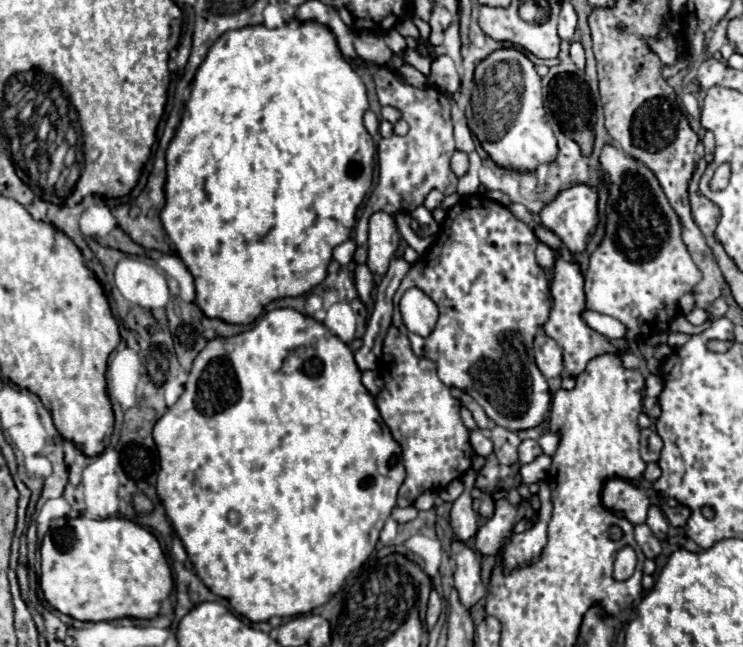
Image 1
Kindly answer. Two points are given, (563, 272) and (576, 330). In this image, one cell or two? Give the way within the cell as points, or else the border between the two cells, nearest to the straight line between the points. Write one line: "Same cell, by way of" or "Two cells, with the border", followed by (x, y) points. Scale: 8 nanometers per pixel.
Same cell, by way of (580, 298), (567, 314)

